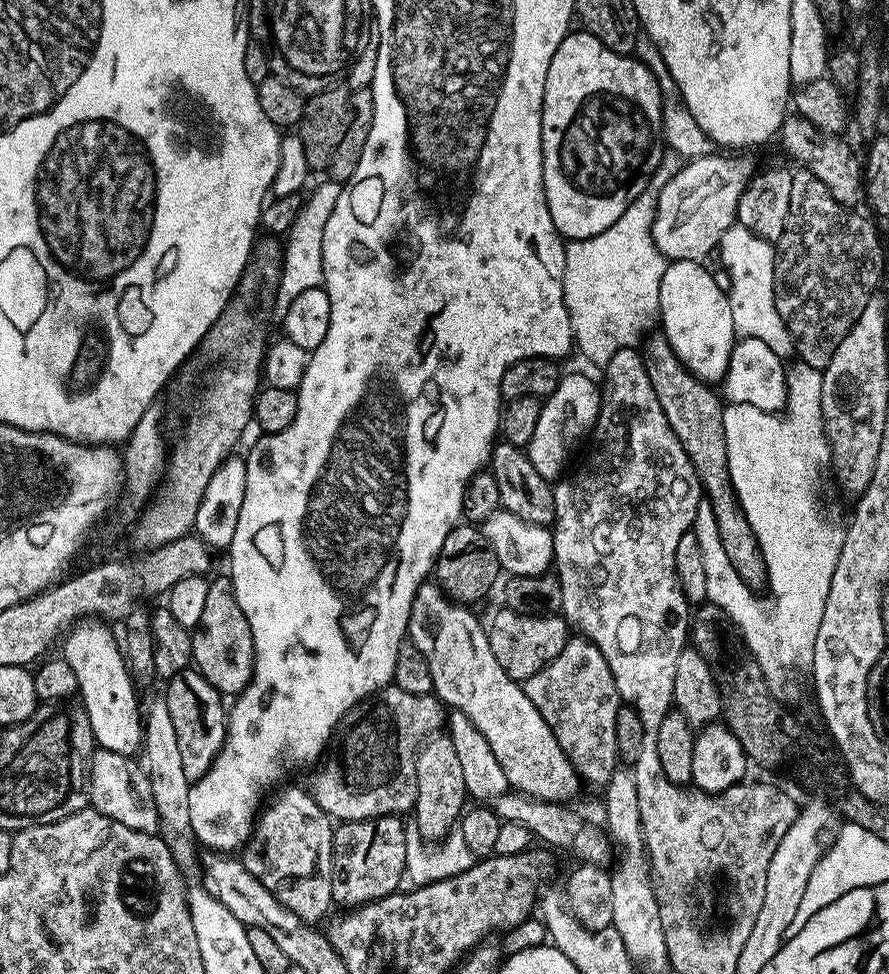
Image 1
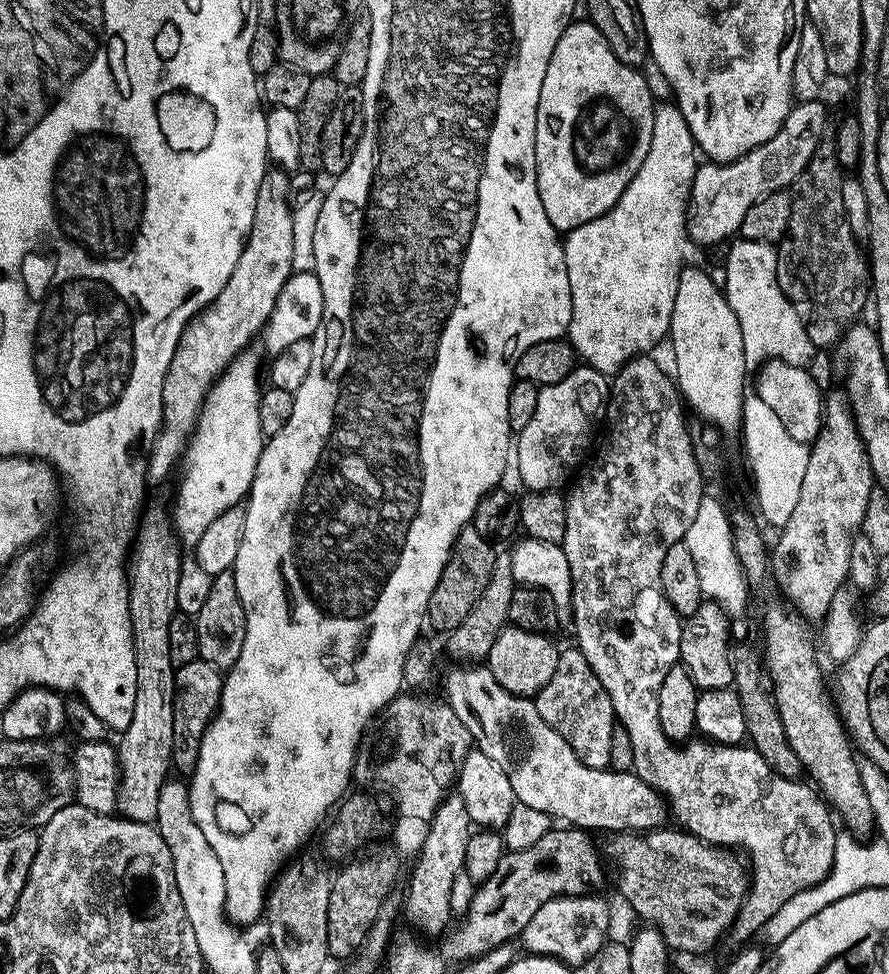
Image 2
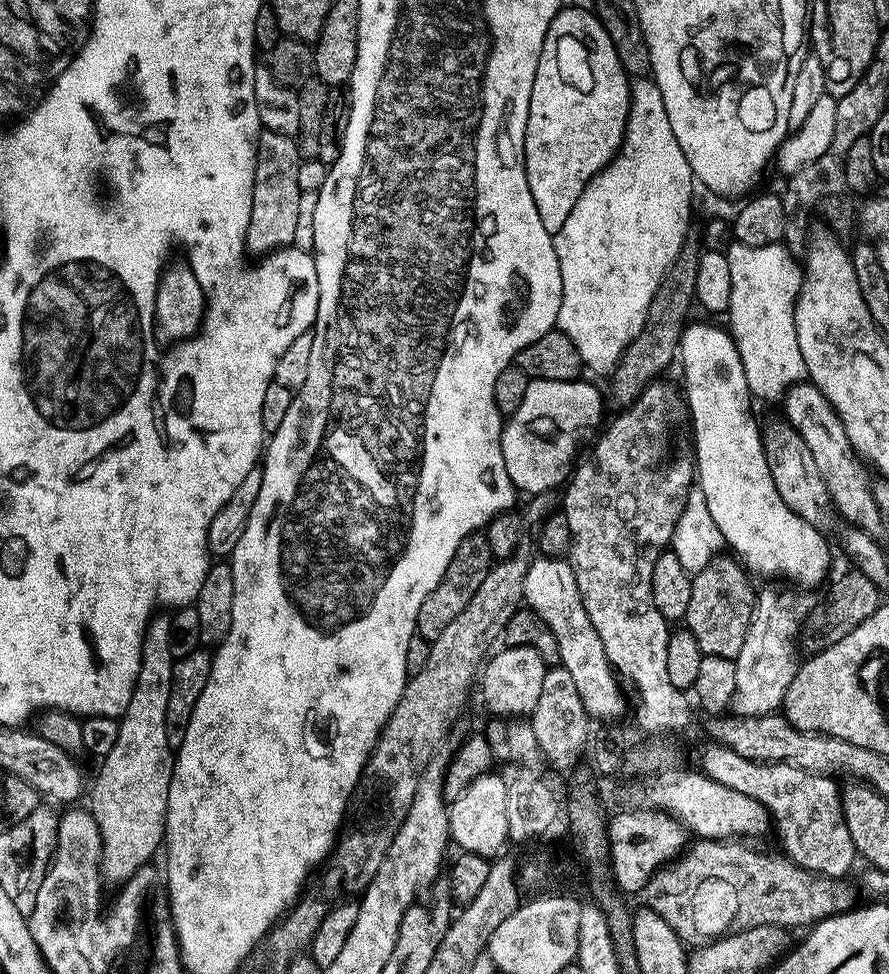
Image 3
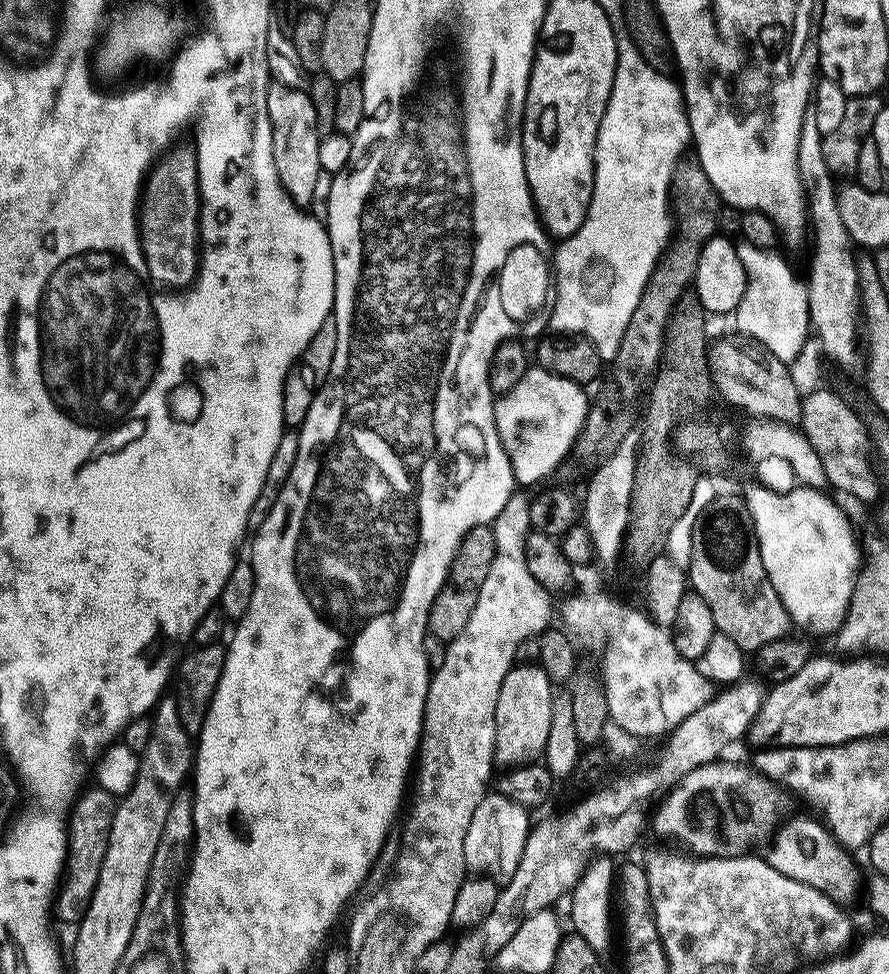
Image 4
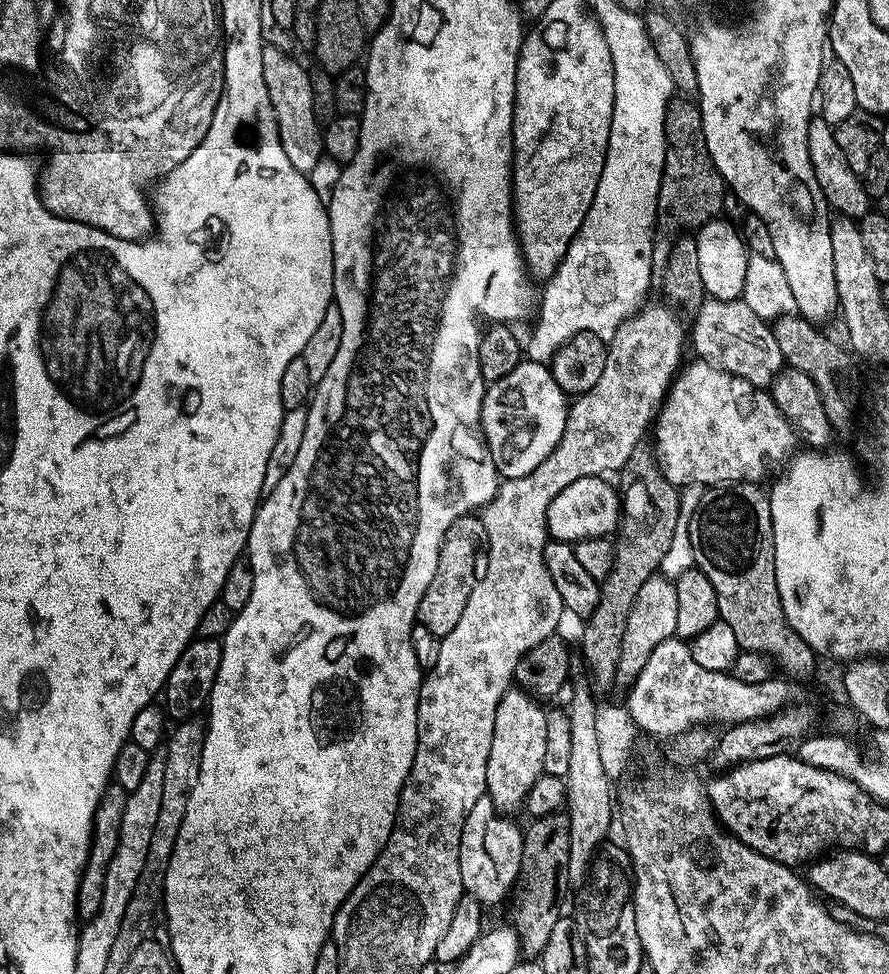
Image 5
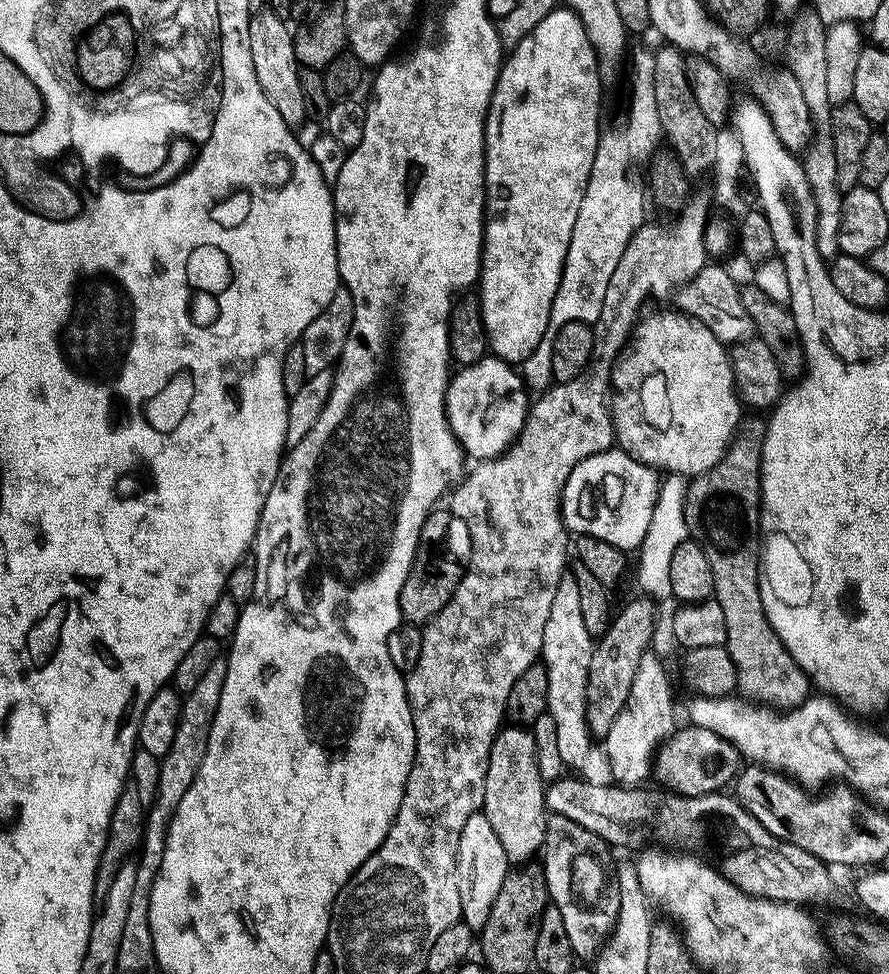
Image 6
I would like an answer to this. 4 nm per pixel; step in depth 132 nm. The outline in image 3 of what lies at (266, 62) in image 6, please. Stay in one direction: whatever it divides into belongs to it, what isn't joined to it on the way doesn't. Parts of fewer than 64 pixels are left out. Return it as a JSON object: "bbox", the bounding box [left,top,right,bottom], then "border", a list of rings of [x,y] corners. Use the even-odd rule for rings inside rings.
{"bbox":[246,131,301,254],"border":[[[261,131],[256,141],[256,181],[252,191],[252,217],[248,223],[246,248],[249,253],[267,254],[293,243],[297,229],[301,190],[298,170],[300,145],[291,135]]]}

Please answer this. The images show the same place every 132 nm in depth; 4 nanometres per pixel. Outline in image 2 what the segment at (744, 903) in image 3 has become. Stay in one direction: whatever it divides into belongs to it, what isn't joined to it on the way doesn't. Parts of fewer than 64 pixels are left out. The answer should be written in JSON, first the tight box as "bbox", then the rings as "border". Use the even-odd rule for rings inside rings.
{"bbox":[602,827,750,952],"border":[[[668,827],[605,835],[602,856],[610,865],[611,871],[612,868],[616,871],[616,884],[620,887],[625,902],[644,919],[642,921],[660,932],[669,949],[676,951],[677,948],[680,952],[708,952],[720,939],[725,939],[726,933],[736,921],[740,904],[748,894],[750,876],[735,851],[708,844],[686,831]]]}

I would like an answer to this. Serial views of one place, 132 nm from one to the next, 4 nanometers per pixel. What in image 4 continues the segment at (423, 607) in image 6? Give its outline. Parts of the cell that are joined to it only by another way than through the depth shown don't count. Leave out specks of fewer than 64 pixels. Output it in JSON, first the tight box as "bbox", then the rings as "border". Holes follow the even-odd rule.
{"bbox":[428,524,496,642],"border":[[[486,524],[474,526],[462,538],[452,566],[448,570],[448,578],[438,590],[434,602],[428,607],[428,632],[438,639],[450,642],[470,622],[470,614],[474,614],[474,606],[478,602],[478,590],[482,590],[482,582],[486,582],[486,574],[490,574],[490,562],[496,557],[496,539],[491,527]]]}

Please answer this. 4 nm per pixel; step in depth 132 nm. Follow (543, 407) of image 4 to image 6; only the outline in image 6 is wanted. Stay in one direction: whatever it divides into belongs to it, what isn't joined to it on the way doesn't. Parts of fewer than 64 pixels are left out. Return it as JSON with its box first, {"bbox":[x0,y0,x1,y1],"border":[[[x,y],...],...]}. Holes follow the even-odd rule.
{"bbox":[444,354,529,461],"border":[[[485,354],[477,364],[463,365],[459,371],[449,381],[444,403],[450,430],[473,461],[495,460],[515,444],[528,423],[529,389],[513,365],[491,354]]]}

